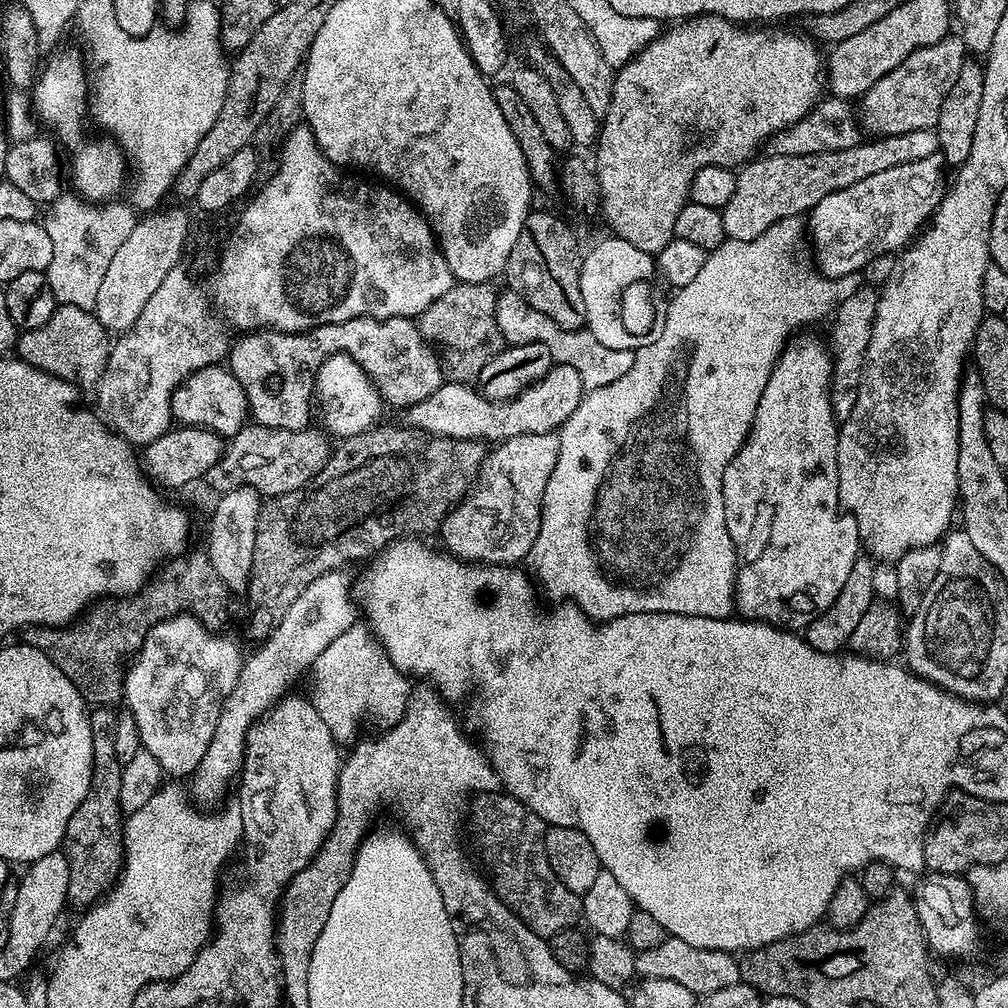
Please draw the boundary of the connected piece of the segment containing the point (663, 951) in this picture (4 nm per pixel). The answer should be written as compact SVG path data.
M668 936L662 942L662 946L656 946L654 950L635 953L635 957L637 977L645 980L678 982L678 986L686 986L686 990L690 990L698 998L714 994L714 990L726 990L728 986L741 983L740 961L733 953L702 950L673 936Z

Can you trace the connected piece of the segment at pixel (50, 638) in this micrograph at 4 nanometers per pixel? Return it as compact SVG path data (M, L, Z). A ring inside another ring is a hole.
M203 551L191 552L187 553L188 560L169 559L139 592L133 592L123 598L101 599L67 626L58 628L36 626L31 629L30 643L38 650L42 650L42 654L46 654L46 658L50 658L50 662L54 662L54 666L58 666L58 670L62 670L62 674L66 674L66 678L74 682L74 690L78 690L85 705L111 708L121 703L126 665L142 646L146 634L150 634L150 630L158 622L168 620L171 616L187 614L196 616L206 627L216 624L216 576L208 572L208 564L204 564Z

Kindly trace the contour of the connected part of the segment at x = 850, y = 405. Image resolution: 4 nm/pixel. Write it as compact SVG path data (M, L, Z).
M865 287L846 298L836 307L832 324L832 340L830 336L830 351L832 354L832 409L837 421L843 422L850 418L850 410L854 410L858 398L860 375L864 369L866 350L872 333L872 323L876 313L877 289Z

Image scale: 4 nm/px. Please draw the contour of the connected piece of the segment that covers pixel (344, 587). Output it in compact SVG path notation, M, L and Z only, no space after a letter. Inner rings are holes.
M347 571L327 572L310 586L306 586L294 598L294 603L286 614L282 614L282 622L274 626L274 630L259 645L260 648L252 657L245 659L240 665L238 682L234 682L234 690L230 690L230 698L222 706L222 714L218 714L218 726L214 726L214 738L210 738L210 746L206 746L206 754L190 777L190 796L197 805L216 806L225 799L228 787L233 787L244 766L244 751L248 741L248 731L262 719L278 701L289 695L292 683L300 675L307 673L316 663L318 654L338 638L352 624L357 623L358 608L352 605L352 596L348 593Z

